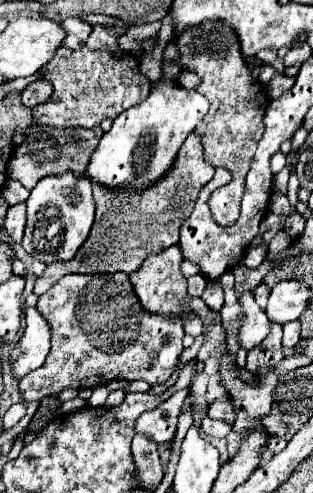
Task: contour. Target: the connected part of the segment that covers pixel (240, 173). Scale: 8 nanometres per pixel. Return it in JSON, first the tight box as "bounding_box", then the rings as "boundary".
{"bounding_box":[175,24,269,226],"boundary":[[[203,24],[185,30],[175,42],[181,50],[181,64],[201,78],[197,92],[209,100],[207,116],[195,128],[195,132],[203,136],[205,162],[227,168],[233,176],[229,184],[215,190],[209,198],[209,208],[215,222],[229,226],[239,218],[249,160],[253,158],[257,142],[263,136],[263,114],[269,106],[267,88],[251,78],[251,72],[245,66],[239,50],[239,40],[231,28]]]}

